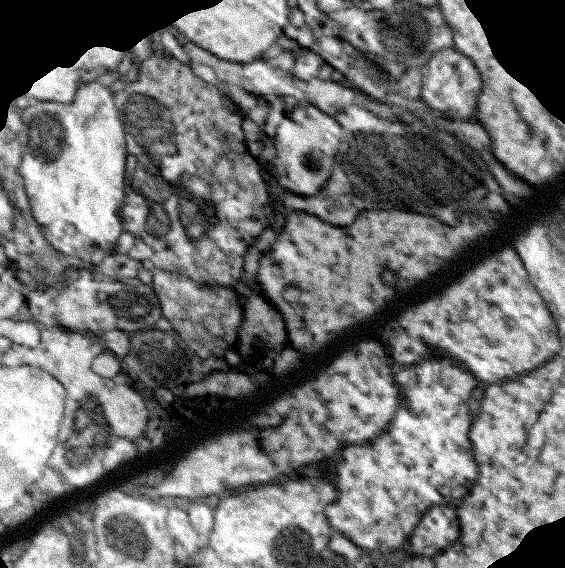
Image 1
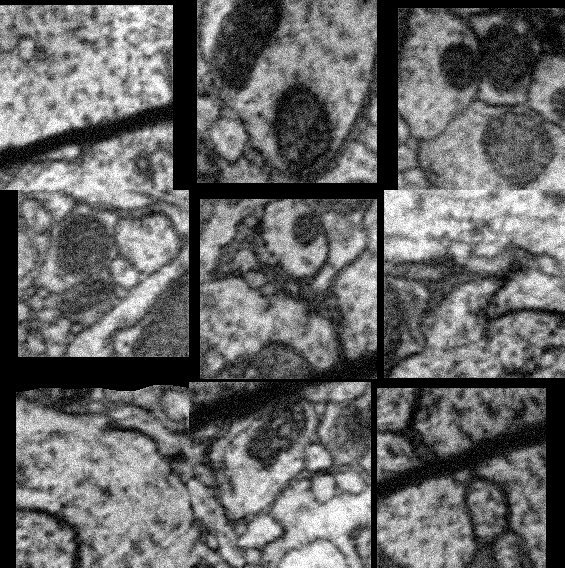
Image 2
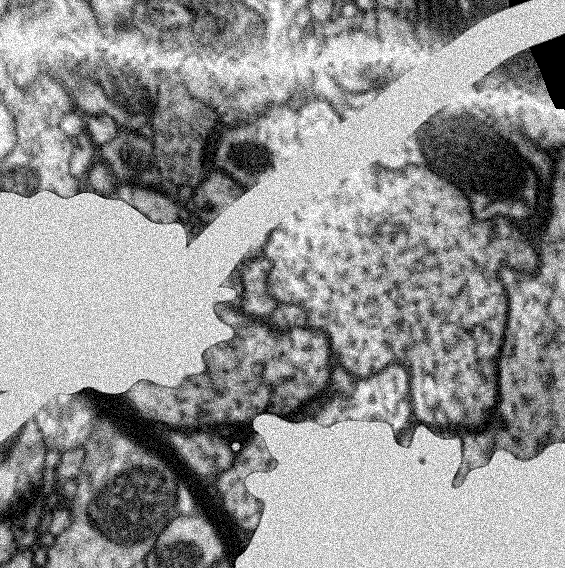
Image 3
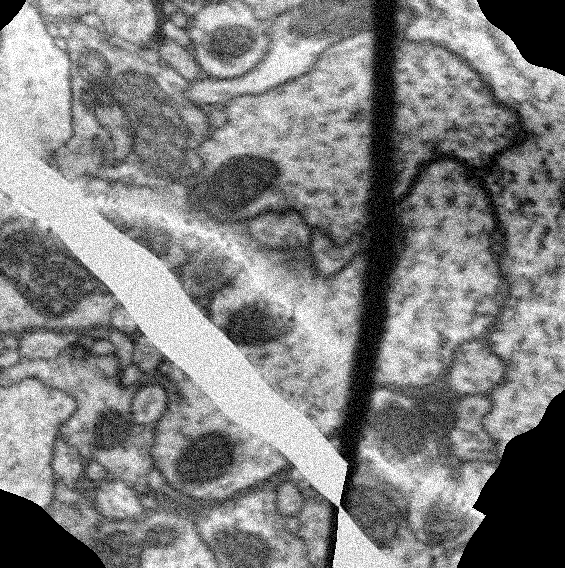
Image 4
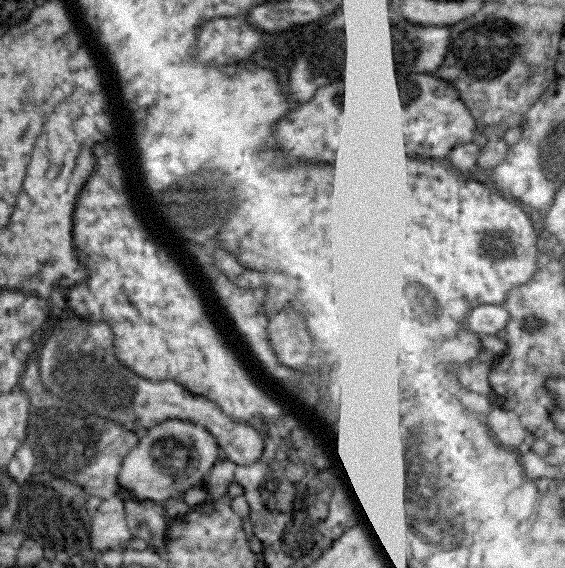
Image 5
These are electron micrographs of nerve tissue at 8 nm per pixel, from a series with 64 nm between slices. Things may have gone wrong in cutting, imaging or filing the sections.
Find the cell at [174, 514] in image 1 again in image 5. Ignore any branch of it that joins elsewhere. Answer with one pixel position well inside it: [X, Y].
[494, 153]

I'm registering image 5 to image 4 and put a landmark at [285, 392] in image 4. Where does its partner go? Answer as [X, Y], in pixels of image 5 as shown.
[449, 235]

